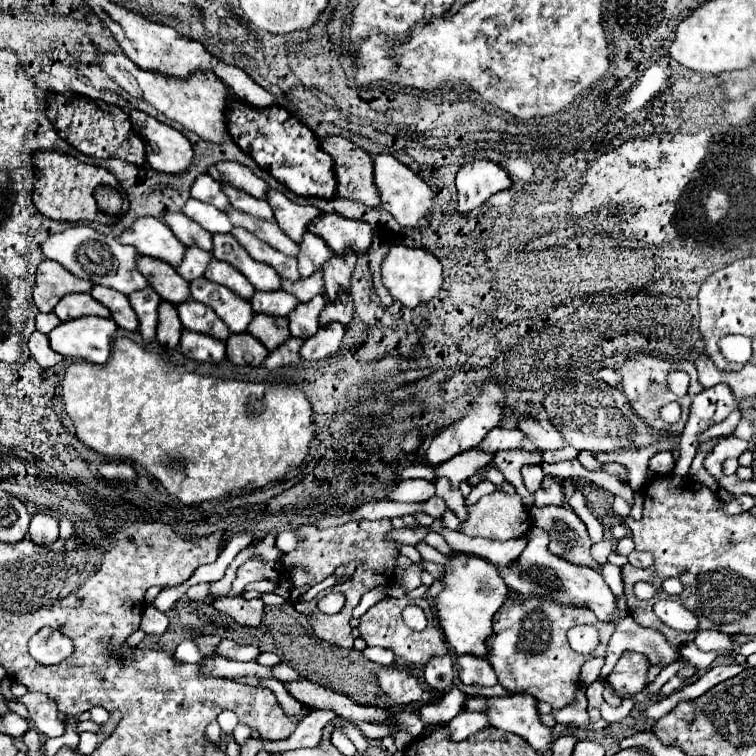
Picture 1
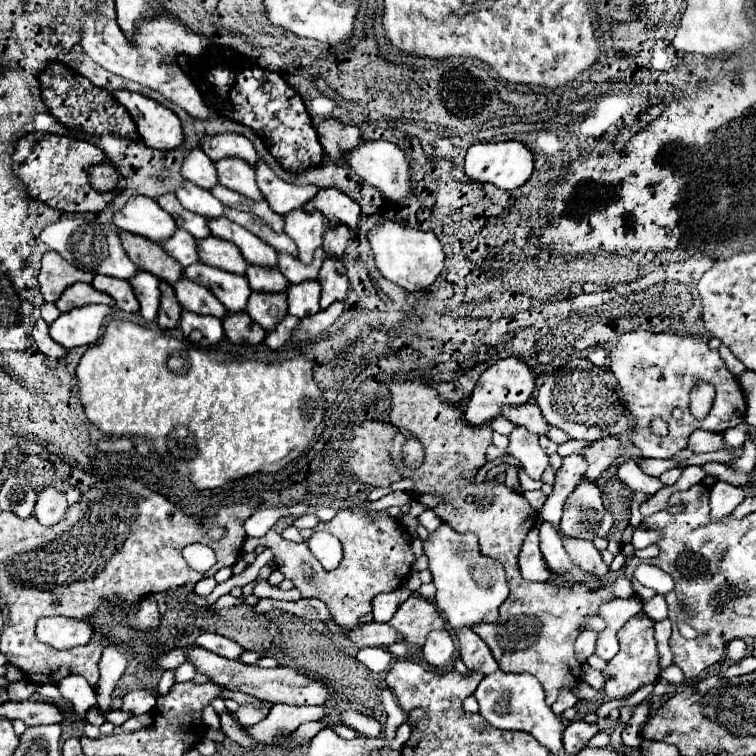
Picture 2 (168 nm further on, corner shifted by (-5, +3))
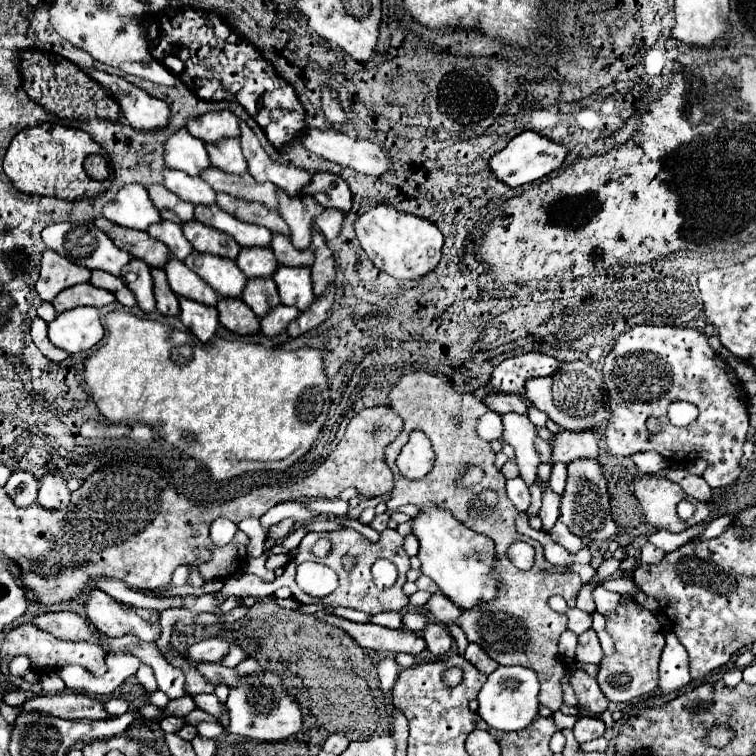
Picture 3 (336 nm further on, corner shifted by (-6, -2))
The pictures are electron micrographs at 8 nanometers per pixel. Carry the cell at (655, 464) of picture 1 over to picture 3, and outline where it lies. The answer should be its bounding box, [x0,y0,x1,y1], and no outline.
[604,325,748,487]

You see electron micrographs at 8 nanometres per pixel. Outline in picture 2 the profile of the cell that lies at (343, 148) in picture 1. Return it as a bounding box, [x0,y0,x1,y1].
[317,118,363,166]

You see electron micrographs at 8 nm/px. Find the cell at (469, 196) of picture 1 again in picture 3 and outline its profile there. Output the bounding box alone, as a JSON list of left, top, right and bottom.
[490,131,568,187]

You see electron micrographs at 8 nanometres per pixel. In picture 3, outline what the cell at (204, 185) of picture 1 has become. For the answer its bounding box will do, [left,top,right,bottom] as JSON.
[164,127,210,175]

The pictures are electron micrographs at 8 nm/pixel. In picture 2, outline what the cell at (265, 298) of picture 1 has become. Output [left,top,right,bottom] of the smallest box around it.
[247,266,289,294]

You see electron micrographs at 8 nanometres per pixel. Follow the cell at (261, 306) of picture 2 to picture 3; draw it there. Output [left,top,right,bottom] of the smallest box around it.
[242,279,280,317]

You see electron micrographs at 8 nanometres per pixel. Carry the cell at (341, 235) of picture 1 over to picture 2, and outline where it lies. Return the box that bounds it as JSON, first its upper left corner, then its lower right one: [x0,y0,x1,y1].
[303,188,361,230]

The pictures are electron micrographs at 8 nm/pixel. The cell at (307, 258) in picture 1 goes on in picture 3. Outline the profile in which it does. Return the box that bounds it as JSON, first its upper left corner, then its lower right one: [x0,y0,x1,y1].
[276,189,318,249]

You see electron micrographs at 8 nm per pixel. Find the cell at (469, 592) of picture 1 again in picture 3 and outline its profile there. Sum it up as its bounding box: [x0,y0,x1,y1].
[412,503,498,609]

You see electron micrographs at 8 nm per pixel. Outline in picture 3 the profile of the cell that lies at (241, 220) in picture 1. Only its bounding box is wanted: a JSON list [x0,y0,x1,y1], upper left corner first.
[200,167,278,209]

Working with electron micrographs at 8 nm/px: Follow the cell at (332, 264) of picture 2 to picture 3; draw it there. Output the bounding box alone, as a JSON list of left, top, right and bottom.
[312,231,336,297]

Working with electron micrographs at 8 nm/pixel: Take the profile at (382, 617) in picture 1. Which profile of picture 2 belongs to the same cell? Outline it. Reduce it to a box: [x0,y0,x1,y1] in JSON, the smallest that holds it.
[387,594,445,646]

